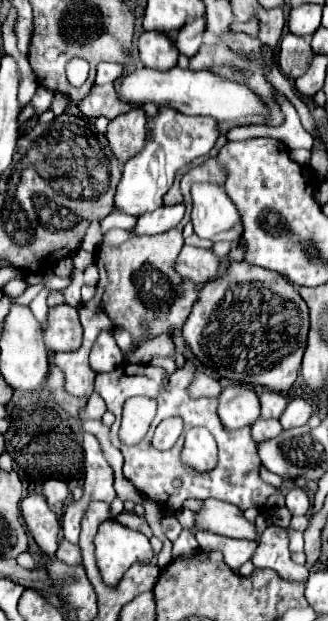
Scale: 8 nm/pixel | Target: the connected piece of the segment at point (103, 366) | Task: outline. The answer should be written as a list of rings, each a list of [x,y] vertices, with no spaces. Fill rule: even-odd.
[[[101,330],[91,348],[91,354],[89,354],[89,366],[95,372],[109,372],[109,370],[115,370],[117,366],[121,366],[121,362],[123,362],[123,352],[115,344],[113,332]]]

